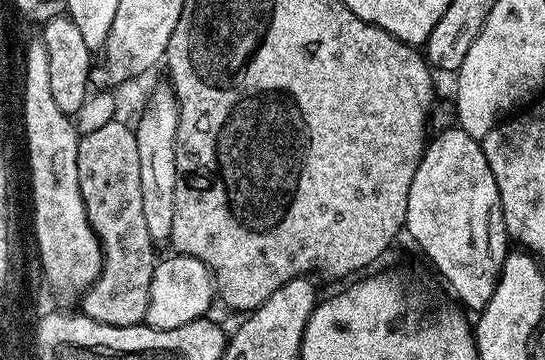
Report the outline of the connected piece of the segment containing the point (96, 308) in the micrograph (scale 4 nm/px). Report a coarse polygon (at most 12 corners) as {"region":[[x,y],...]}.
{"region":[[121,118],[78,139],[79,190],[105,255],[80,311],[138,327],[155,242],[137,133]]}

